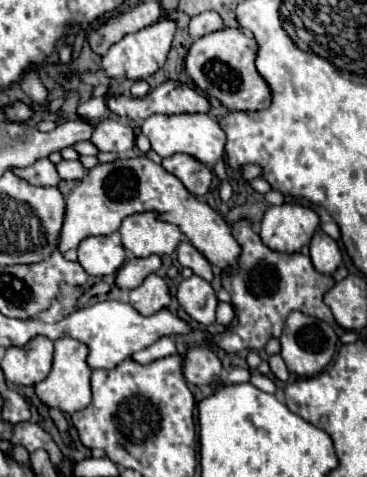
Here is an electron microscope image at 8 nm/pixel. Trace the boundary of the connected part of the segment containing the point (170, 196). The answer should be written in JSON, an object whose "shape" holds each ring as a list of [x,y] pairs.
{"shape":[[[145,155],[121,157],[111,165],[101,163],[81,179],[81,183],[67,197],[65,221],[57,249],[65,253],[69,249],[75,249],[89,235],[111,235],[119,229],[125,217],[145,211],[155,211],[157,219],[177,225],[211,265],[227,273],[237,271],[241,245],[231,235],[231,225],[225,223],[225,219],[207,203],[201,203],[197,197],[193,197],[177,177],[167,173],[161,165],[149,161]]]}

